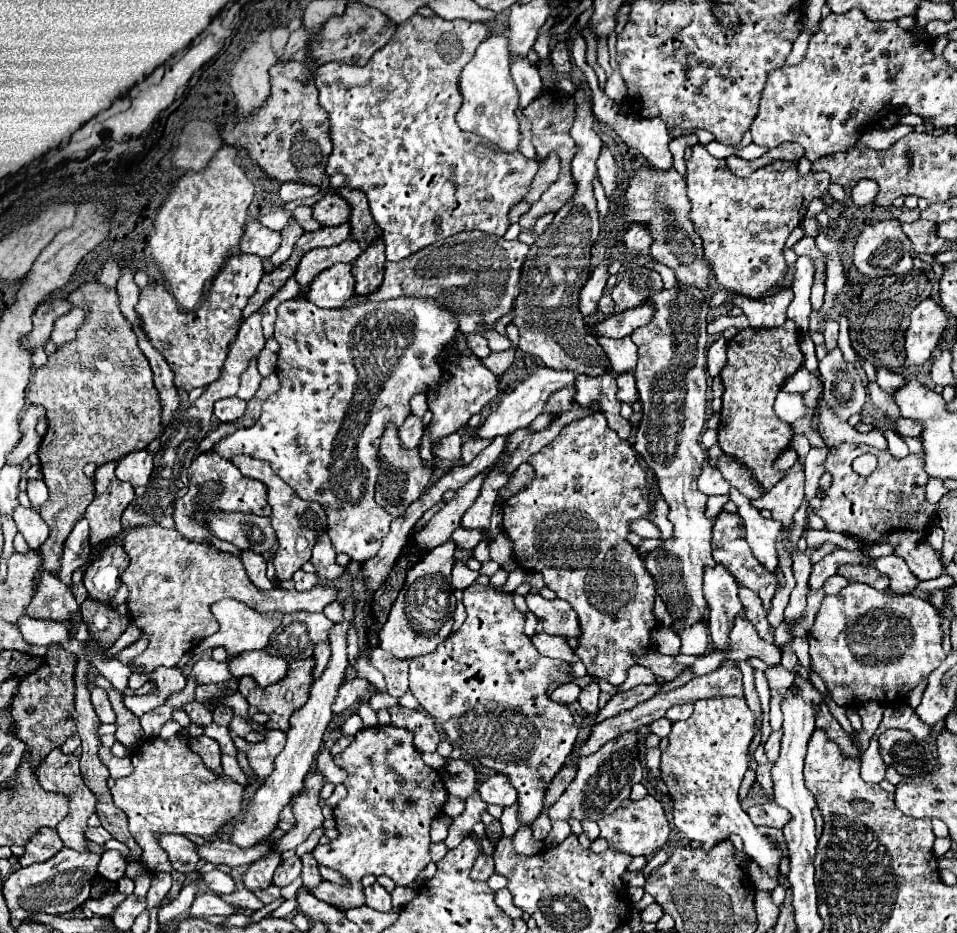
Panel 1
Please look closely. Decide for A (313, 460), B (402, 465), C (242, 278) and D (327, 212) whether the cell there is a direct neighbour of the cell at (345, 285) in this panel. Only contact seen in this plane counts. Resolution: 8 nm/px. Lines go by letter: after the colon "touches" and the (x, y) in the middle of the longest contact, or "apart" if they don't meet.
A: touches (319, 305)
B: apart
C: apart
D: apart

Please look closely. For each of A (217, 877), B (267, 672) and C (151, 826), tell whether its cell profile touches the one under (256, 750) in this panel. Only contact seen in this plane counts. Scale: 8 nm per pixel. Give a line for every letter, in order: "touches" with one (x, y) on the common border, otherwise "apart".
A: apart
B: apart
C: apart

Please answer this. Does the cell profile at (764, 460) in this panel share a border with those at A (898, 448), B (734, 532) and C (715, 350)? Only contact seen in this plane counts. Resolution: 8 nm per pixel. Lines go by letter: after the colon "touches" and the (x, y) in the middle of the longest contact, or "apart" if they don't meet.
A: apart
B: apart
C: touches (726, 357)

